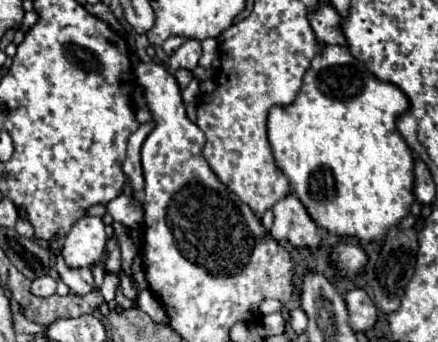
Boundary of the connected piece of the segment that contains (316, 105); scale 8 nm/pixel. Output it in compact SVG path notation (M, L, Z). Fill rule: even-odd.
M328 45L328 49L324 49L320 55L314 57L312 67L304 75L304 83L302 83L300 93L298 93L298 97L296 97L296 101L292 105L270 109L270 115L268 115L268 141L270 141L272 153L274 153L274 161L276 161L278 169L288 177L294 195L300 199L300 203L308 211L310 219L318 227L324 227L326 231L330 231L330 233L334 233L338 237L354 237L362 245L366 245L366 243L382 239L394 225L398 225L408 215L408 211L410 211L410 207L414 203L414 157L412 157L410 147L406 145L406 141L402 139L402 135L396 129L396 119L404 111L408 111L408 99L406 99L406 95L396 85L386 83L386 81L378 81L362 65L362 61L354 59L350 55L350 51L346 47L340 47L340 45Z

